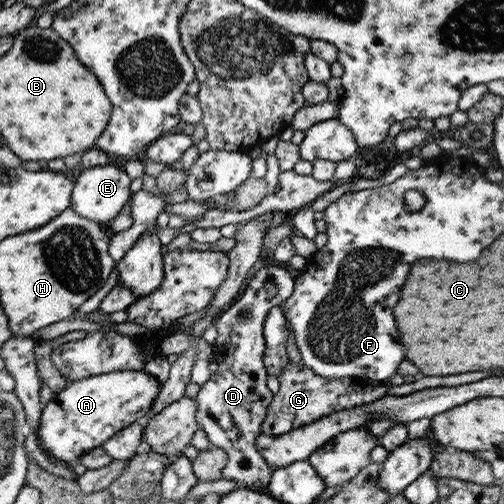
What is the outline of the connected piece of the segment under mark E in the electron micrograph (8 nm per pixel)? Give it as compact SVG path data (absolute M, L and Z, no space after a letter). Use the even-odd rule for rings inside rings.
M110 164L84 169L76 180L72 195L71 195L71 210L76 212L81 218L86 218L100 226L110 225L122 208L128 204L130 198L130 185L133 180L116 166Z

